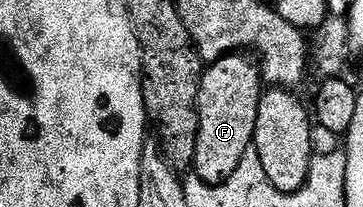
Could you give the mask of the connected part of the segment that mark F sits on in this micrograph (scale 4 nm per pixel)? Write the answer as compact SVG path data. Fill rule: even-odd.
M241 53L225 55L208 64L201 72L197 116L199 137L195 145L192 170L196 178L207 184L222 183L239 169L243 153L253 146L255 117L263 94L263 76L260 66Z

